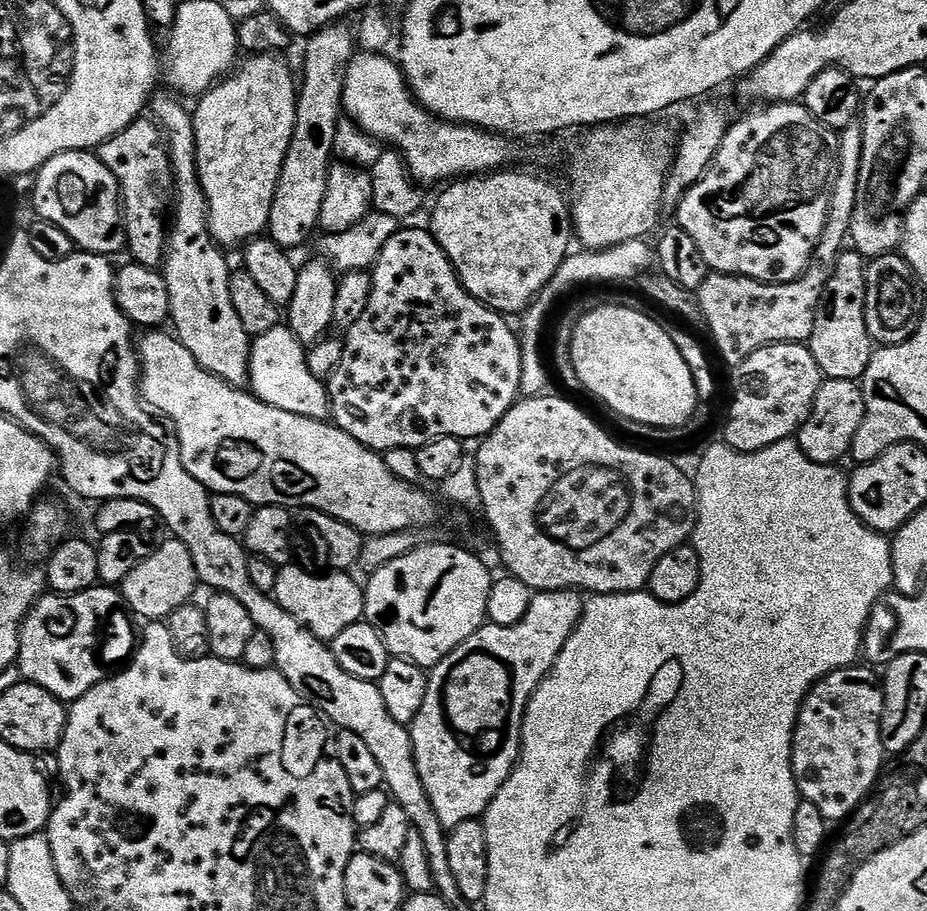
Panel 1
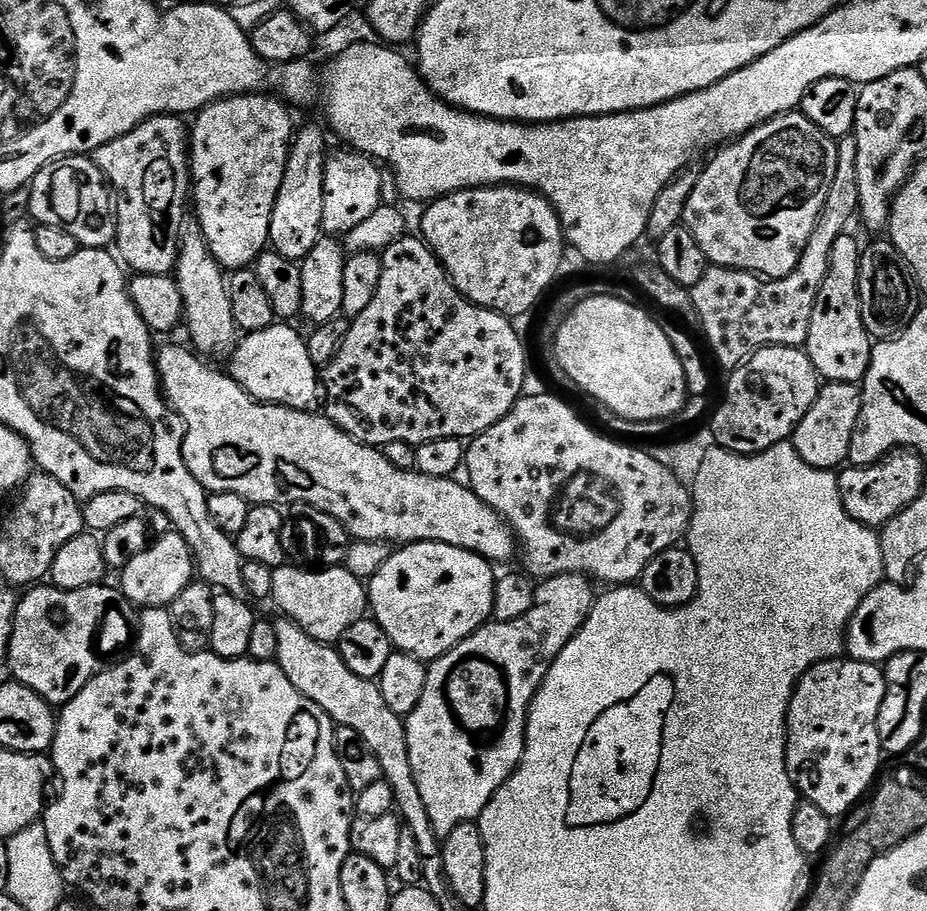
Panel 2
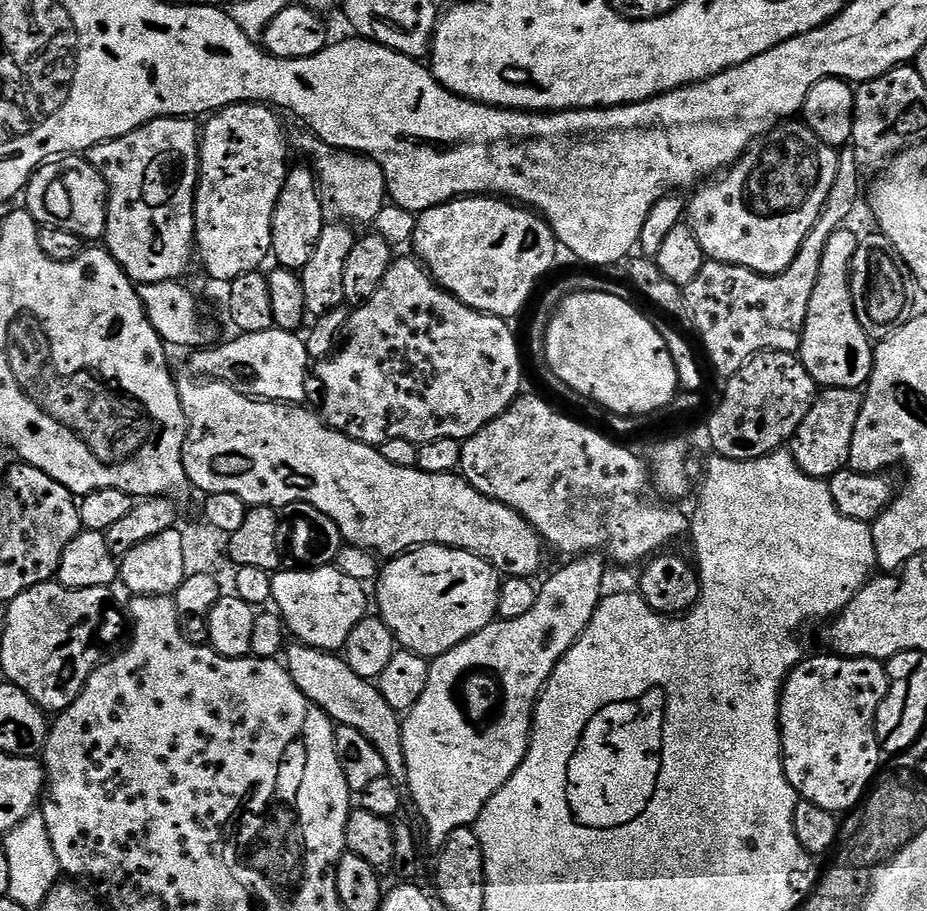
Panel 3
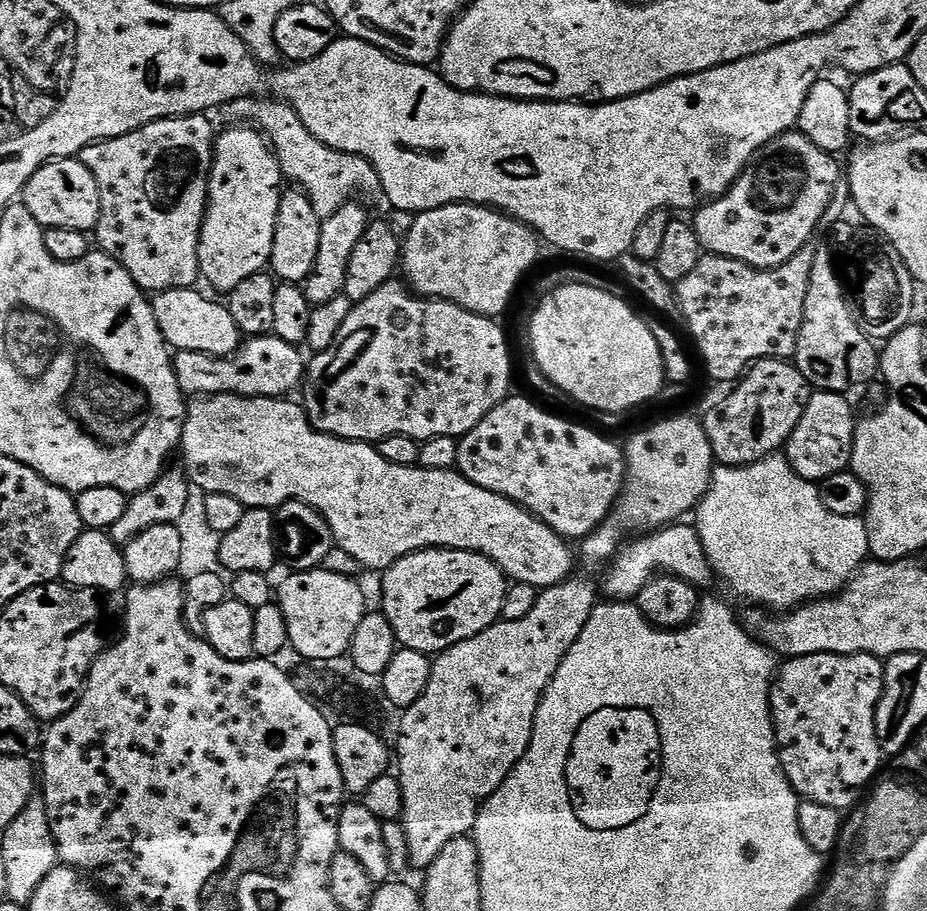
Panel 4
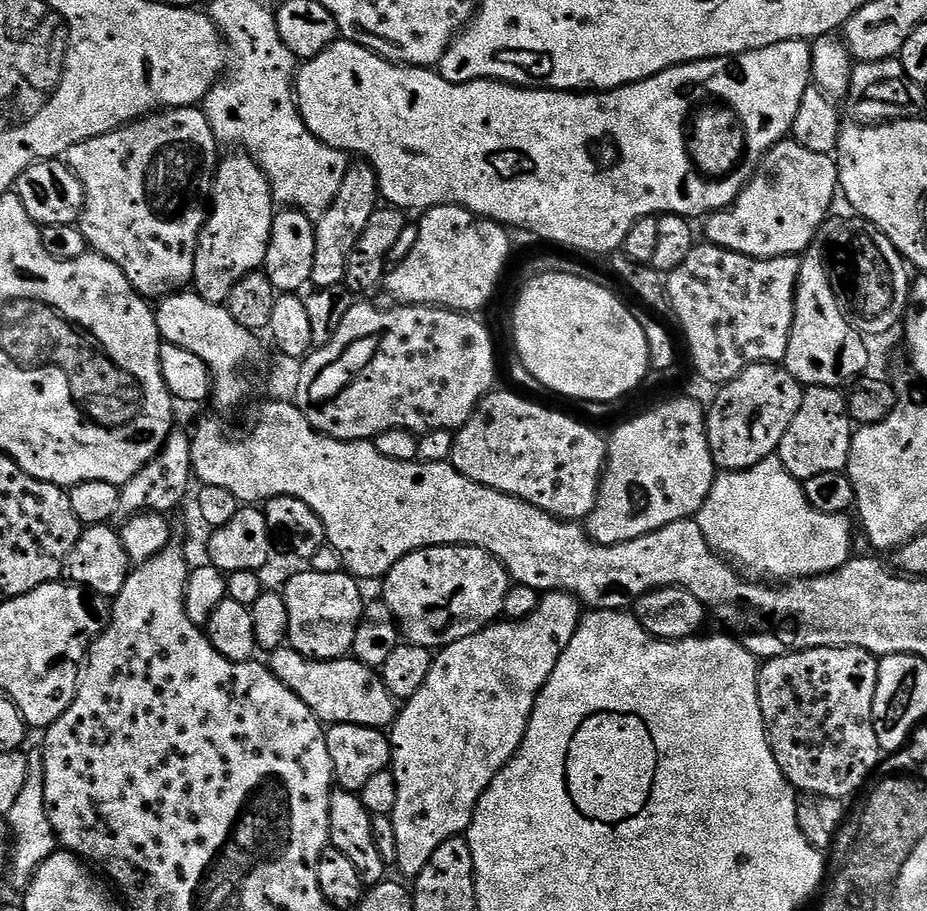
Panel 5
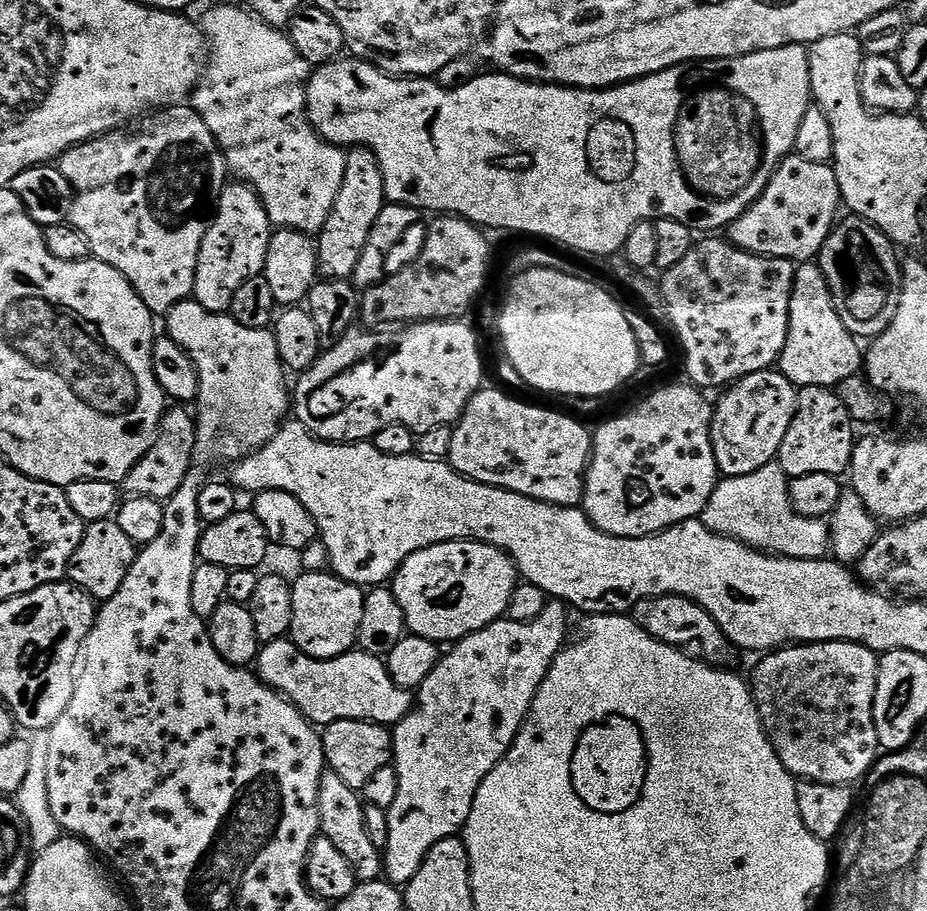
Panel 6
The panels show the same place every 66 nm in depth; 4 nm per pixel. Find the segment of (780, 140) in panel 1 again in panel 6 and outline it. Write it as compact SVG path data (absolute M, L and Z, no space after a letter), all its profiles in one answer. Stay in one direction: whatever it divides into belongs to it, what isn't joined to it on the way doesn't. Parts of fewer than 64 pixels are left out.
M789 154L781 160L776 172L770 178L766 190L746 211L726 229L731 243L756 256L773 256L793 262L812 262L819 257L820 248L837 223L836 211L841 211L840 187L836 181L836 169L831 163L806 162L806 158Z

